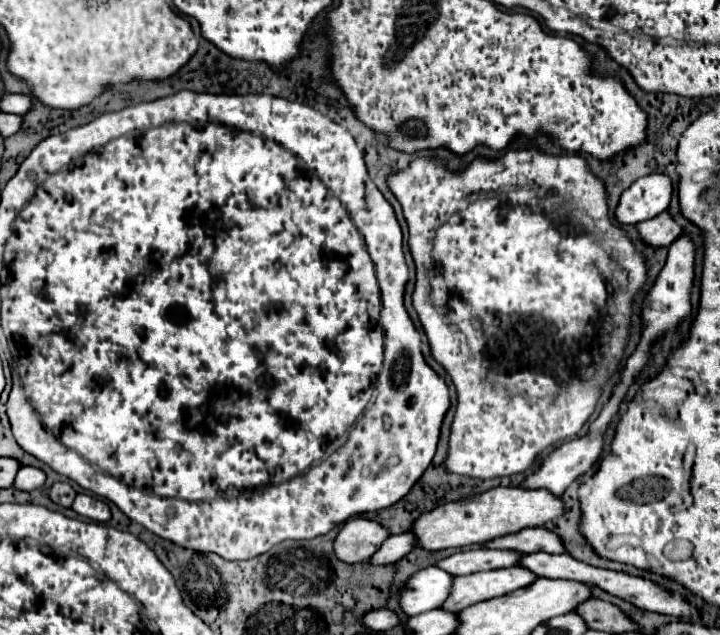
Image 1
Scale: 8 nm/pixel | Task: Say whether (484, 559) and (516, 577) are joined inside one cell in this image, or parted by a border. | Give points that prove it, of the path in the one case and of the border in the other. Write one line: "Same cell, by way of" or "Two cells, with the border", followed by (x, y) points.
Two cells, with the border (454, 577), (466, 576), (469, 574), (476, 574), (477, 572), (486, 572), (496, 570), (499, 568), (508, 568), (511, 566), (518, 565)

